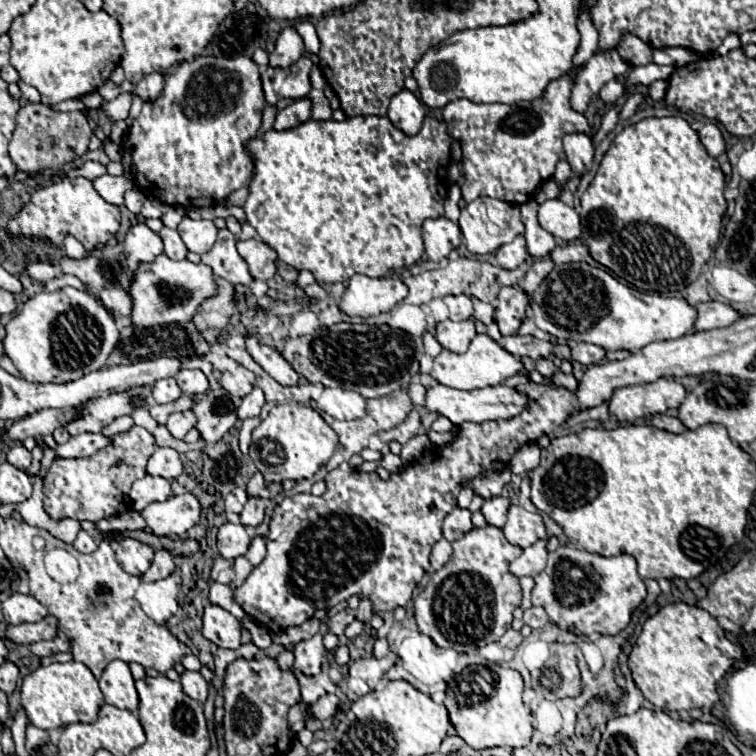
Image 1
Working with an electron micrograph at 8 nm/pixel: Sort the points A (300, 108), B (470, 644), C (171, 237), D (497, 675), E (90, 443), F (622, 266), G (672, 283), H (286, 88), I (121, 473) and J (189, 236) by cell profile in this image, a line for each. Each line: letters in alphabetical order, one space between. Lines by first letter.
A
B
C
D
E
F G
H
I
J

